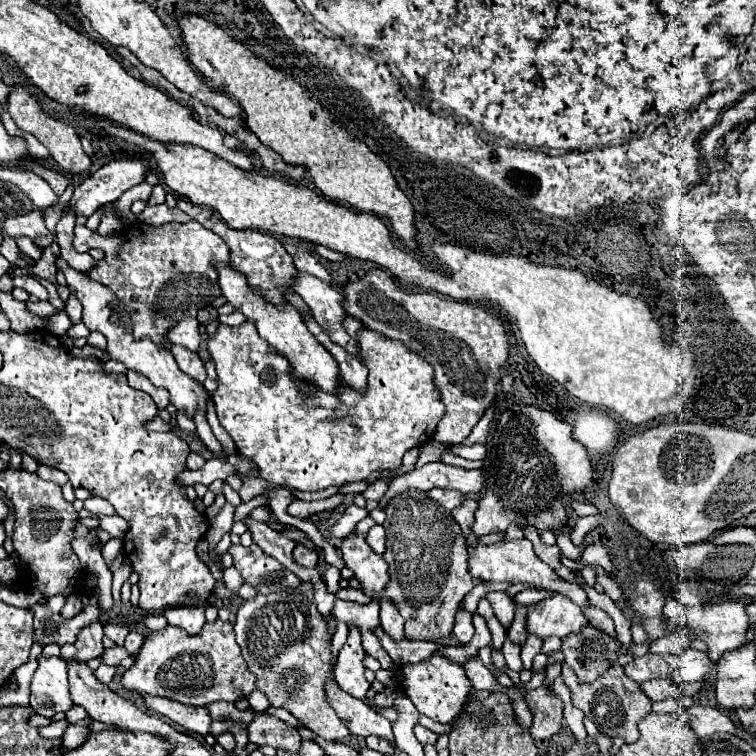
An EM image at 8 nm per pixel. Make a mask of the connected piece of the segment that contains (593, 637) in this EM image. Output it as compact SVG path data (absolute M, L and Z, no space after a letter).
M583 627L579 635L567 635L561 639L561 651L565 663L575 671L581 683L593 683L607 671L617 659L619 641L611 635L603 635L597 627Z

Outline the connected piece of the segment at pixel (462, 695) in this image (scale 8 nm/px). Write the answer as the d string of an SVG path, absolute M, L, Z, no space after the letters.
M435 653L431 659L427 659L423 663L403 665L401 675L407 685L405 693L409 695L409 699L417 707L417 711L439 723L451 723L459 715L463 703L467 701L469 691L473 689L463 667L457 663L451 663L449 659L441 657L439 653Z

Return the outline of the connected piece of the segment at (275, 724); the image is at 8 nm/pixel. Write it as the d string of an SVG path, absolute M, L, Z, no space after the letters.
M257 715L247 727L249 741L255 745L271 745L273 749L299 751L301 735L295 727L289 727L273 715Z

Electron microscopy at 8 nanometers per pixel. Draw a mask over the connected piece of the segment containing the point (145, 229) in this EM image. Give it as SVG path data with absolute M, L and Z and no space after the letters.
M197 221L189 223L163 223L159 227L135 223L131 225L129 237L119 233L111 237L111 247L104 251L105 256L101 261L95 261L93 269L87 273L89 279L99 281L101 285L109 287L119 305L123 305L125 313L129 313L133 335L135 339L151 339L159 347L167 347L167 331L179 323L179 319L185 319L185 315L195 317L201 309L209 307L217 297L221 297L221 287L217 283L217 267L215 263L227 263L229 261L229 247L225 241L205 229Z

